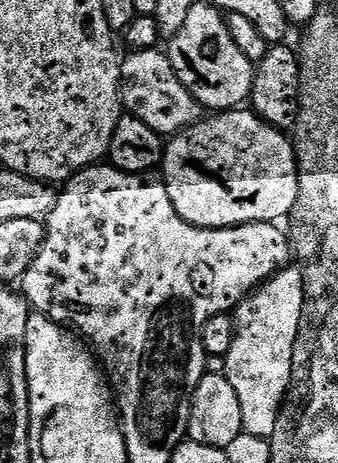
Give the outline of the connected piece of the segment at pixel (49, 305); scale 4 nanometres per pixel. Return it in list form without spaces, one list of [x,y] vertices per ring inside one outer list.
[[[91,165],[82,171],[77,171],[71,179],[65,180],[57,192],[54,208],[44,220],[46,242],[38,250],[34,264],[27,269],[20,280],[21,294],[37,314],[47,315],[60,326],[73,329],[96,352],[108,376],[109,386],[116,396],[116,411],[119,416],[128,411],[132,405],[166,407],[166,399],[174,399],[174,403],[192,403],[201,379],[208,372],[206,366],[208,354],[203,339],[203,331],[208,321],[217,315],[225,316],[233,312],[239,304],[249,300],[263,284],[273,279],[279,272],[286,270],[292,263],[290,259],[292,239],[287,232],[285,235],[281,231],[281,226],[273,223],[245,223],[239,227],[197,227],[184,221],[184,217],[176,213],[176,205],[172,205],[168,197],[165,182],[158,177],[150,178],[154,177],[129,175],[127,171],[109,165]]]

